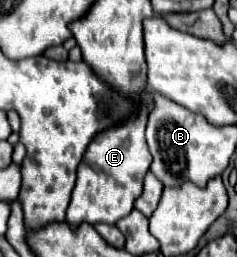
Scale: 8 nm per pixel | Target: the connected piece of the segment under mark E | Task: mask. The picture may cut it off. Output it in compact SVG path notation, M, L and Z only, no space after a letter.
M140 108L132 118L122 122L120 126L116 126L112 130L104 130L102 134L98 134L96 140L88 146L84 160L78 168L78 180L76 180L72 200L70 200L70 206L68 206L68 212L66 212L66 222L72 228L78 228L82 222L86 222L86 224L98 224L98 222L116 224L120 218L130 214L130 210L134 208L134 200L142 194L144 174L148 172L148 168L152 164L152 156L150 156L146 142L144 142L146 120L148 120L148 110Z

